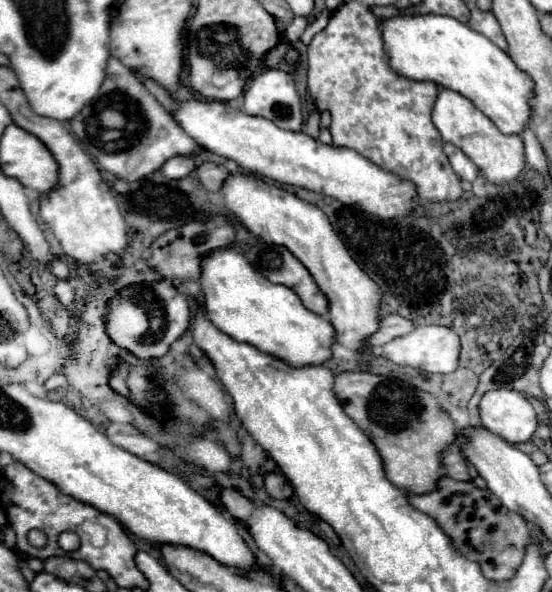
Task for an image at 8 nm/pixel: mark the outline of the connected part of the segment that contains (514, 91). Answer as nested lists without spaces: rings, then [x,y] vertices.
[[[397,16],[381,22],[391,68],[411,80],[431,80],[469,98],[503,134],[521,134],[529,126],[533,80],[521,72],[507,52],[451,16]]]

